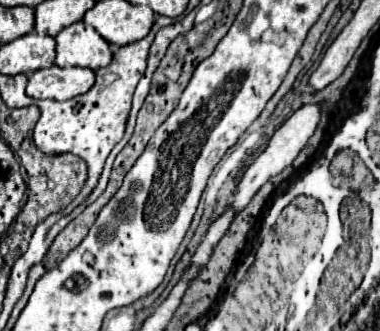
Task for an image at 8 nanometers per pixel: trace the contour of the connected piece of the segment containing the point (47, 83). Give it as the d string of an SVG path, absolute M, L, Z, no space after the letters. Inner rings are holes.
M47 67L29 75L27 95L33 99L67 101L87 93L95 85L95 71L85 67Z

